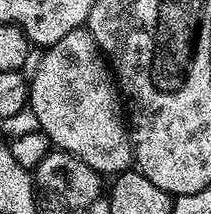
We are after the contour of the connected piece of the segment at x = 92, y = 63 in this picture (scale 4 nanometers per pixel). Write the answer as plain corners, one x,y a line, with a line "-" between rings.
85,26
78,27
65,37
60,37
56,45
45,48
40,57
39,68
29,76
28,82
28,108
36,115
38,130
45,133
57,150
80,157
80,161
84,161
103,177
113,177
131,170
134,163
134,144
130,142
128,123
124,118
124,100
110,64
96,45
89,29

